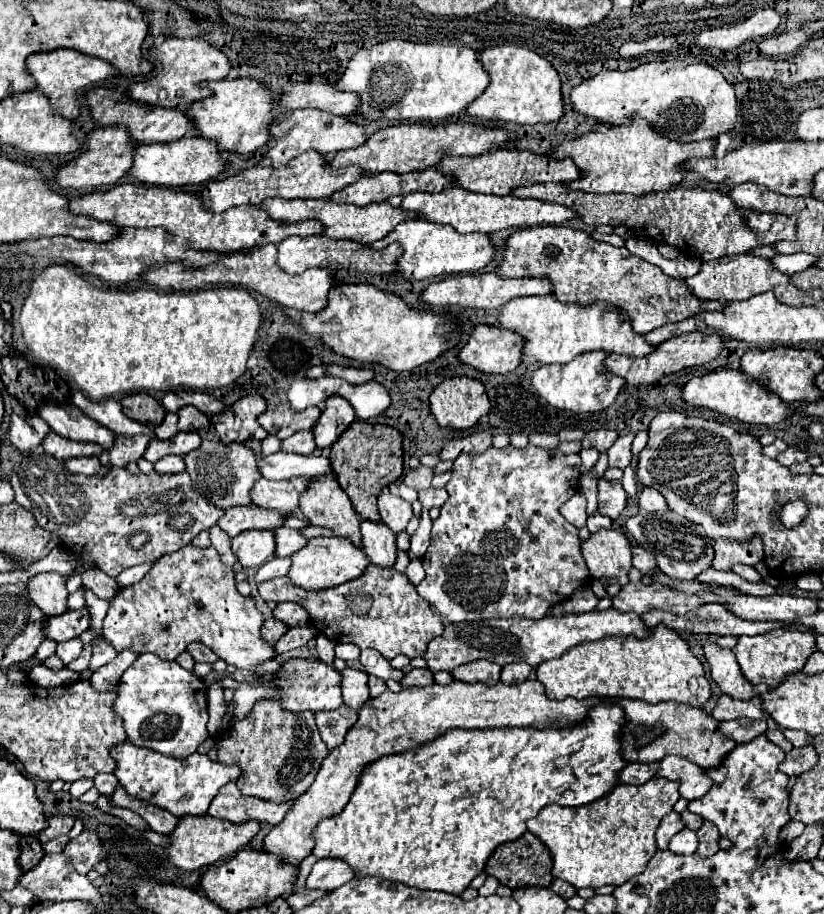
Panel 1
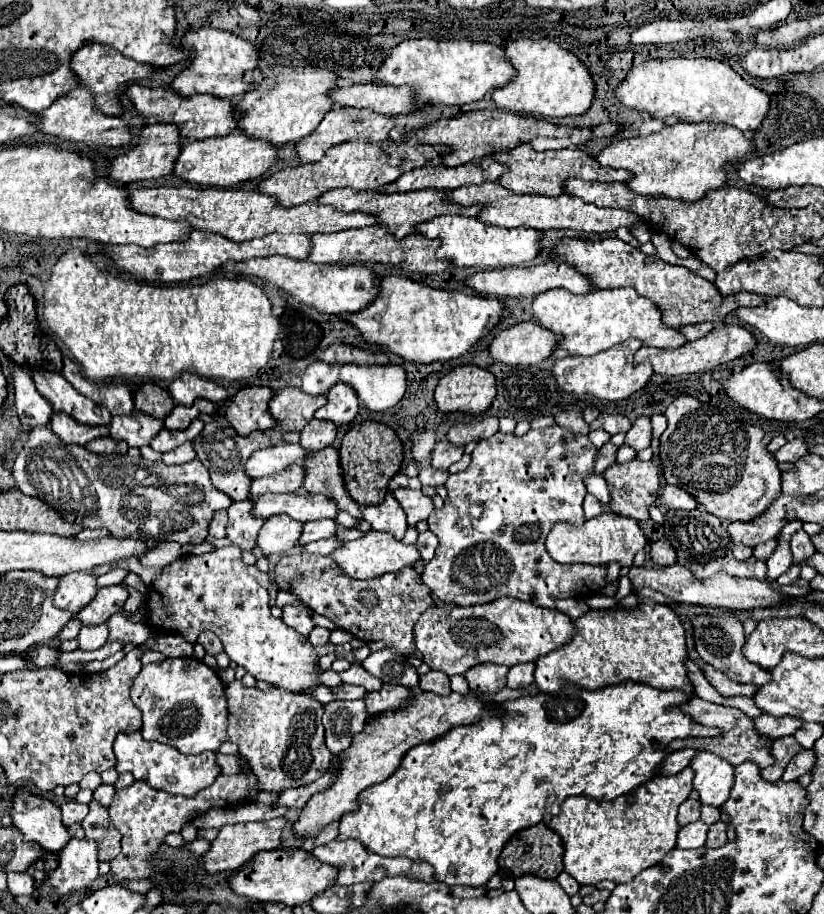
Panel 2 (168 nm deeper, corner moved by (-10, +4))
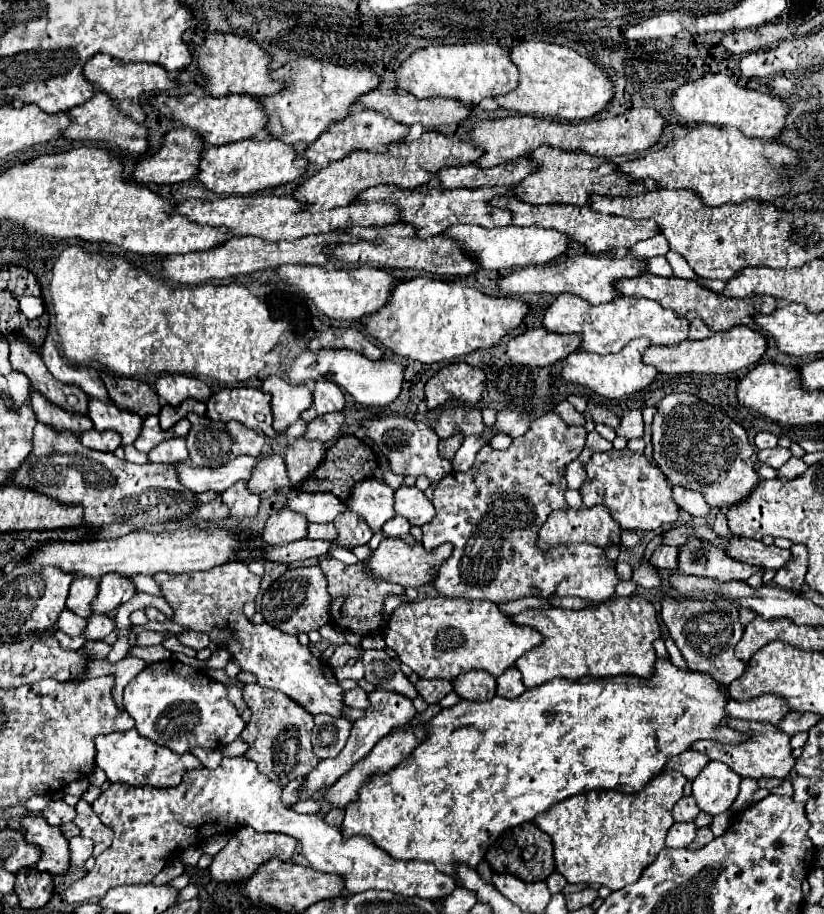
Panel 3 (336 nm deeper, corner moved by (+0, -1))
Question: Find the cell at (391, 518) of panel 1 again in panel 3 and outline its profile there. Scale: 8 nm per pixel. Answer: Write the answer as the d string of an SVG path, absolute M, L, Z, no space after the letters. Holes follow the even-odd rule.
M399 487L395 489L395 513L405 517L411 525L425 525L435 517L435 507L425 499L423 491L417 487Z

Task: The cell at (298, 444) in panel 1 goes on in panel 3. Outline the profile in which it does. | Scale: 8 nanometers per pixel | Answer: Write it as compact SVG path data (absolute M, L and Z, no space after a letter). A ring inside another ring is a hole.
M329 413L329 415L323 415L323 417L317 417L313 419L309 425L307 425L307 431L303 435L303 439L307 441L331 441L337 433L339 433L339 427L343 425L343 413Z

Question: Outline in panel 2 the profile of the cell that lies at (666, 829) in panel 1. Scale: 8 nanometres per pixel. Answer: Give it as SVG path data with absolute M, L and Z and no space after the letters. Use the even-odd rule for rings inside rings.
M689 798L679 806L679 826L685 826L699 818L701 818L701 802L699 800Z

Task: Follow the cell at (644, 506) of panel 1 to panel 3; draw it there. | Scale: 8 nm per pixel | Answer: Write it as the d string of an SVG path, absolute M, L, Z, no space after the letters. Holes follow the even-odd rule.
M673 487L671 493L673 493L673 501L685 513L689 513L693 517L705 517L705 515L711 513L711 509L703 501L703 495L701 493L695 493L695 491L689 491L689 489L683 489L683 487Z

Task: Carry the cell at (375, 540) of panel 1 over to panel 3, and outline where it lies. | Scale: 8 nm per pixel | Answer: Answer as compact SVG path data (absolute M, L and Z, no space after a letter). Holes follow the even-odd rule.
M377 479L361 481L353 487L351 497L347 499L347 509L367 521L373 533L395 517L393 511L393 489Z

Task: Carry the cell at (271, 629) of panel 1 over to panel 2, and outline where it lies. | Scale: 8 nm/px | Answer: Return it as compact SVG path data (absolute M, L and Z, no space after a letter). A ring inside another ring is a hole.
M303 602L293 604L293 606L283 606L283 622L291 628L295 628L299 634L309 636L309 632L315 628L311 620L311 608L305 606Z

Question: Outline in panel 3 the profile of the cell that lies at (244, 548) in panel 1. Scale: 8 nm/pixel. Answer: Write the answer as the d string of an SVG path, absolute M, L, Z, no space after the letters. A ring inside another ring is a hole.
M281 509L267 519L261 539L267 545L285 545L285 543L299 541L305 535L307 535L307 519L299 513Z

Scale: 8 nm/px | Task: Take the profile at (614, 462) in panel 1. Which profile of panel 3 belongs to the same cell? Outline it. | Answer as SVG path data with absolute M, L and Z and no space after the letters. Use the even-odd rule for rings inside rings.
M629 411L621 417L621 425L617 429L617 437L623 437L627 441L643 437L643 417L641 411Z

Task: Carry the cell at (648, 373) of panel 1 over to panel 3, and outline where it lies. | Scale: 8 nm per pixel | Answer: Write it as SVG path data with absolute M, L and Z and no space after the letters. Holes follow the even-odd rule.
M737 325L729 331L717 331L707 339L701 341L681 341L675 347L647 347L645 355L643 355L643 363L653 365L659 373L665 375L685 375L685 373L731 373L737 369L745 369L753 363L757 363L761 359L761 355L765 353L767 341L761 333L745 327L745 325Z

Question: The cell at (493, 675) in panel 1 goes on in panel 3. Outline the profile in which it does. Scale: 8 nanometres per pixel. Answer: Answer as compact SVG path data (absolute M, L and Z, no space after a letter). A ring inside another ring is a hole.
M487 671L463 673L453 681L453 689L461 699L487 701L495 697L495 677Z

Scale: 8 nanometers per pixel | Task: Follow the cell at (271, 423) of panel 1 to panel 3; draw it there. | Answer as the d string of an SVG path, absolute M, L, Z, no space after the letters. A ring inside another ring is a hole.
M277 375L267 377L261 389L271 395L273 429L277 433L283 433L289 425L293 425L313 403L313 395L305 385L289 385Z

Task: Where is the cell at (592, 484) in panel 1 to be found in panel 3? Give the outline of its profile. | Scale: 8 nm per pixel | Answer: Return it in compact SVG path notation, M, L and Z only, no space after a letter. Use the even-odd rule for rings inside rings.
M591 431L587 435L587 443L585 443L585 449L579 455L579 461L581 461L581 465L587 465L593 453L603 453L603 451L609 451L609 449L613 449L613 445L609 441L605 441L597 431Z

